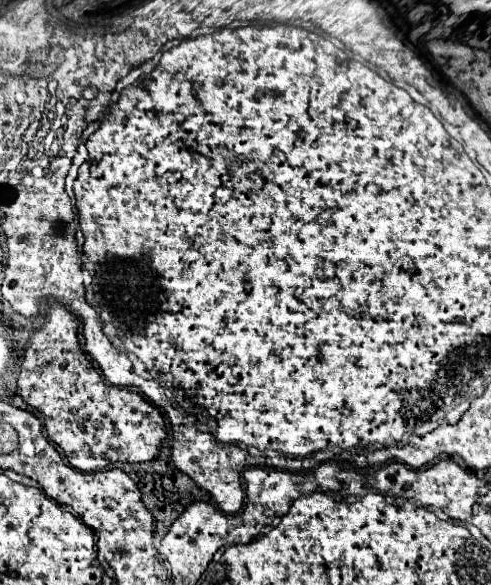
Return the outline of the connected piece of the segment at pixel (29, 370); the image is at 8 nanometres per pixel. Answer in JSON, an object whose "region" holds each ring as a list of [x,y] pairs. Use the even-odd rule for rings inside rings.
{"region":[[[51,301],[43,325],[29,337],[29,343],[25,347],[21,373],[17,377],[19,395],[27,405],[31,405],[41,413],[49,439],[65,453],[73,469],[79,469],[83,473],[93,473],[105,469],[115,461],[143,463],[157,459],[161,443],[167,437],[163,415],[143,395],[125,387],[113,387],[105,383],[97,373],[97,369],[93,367],[93,363],[89,361],[89,357],[81,351],[77,329],[79,329],[77,317],[69,313],[63,305]]]}

